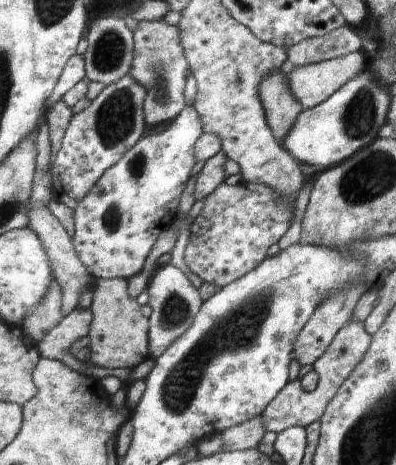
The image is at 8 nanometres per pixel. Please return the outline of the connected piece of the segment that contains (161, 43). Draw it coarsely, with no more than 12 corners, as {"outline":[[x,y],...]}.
{"outline":[[140,21],[129,74],[149,127],[183,111],[189,62],[175,25]]}

